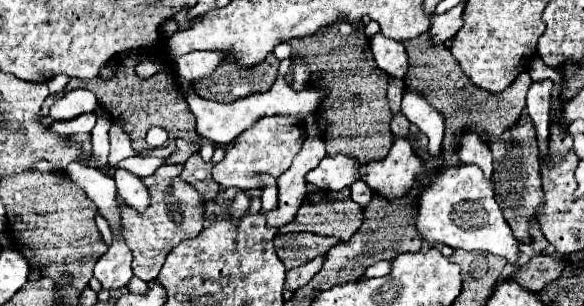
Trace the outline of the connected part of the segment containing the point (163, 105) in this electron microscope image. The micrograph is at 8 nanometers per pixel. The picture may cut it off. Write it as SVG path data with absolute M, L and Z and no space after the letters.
M160 46L144 48L144 50L142 50L142 54L126 54L126 56L118 56L118 72L116 72L116 76L114 76L112 80L102 80L102 78L76 80L76 78L72 78L72 80L68 82L68 86L66 86L66 90L64 90L62 94L70 92L70 90L76 90L76 88L86 88L86 90L94 92L94 94L96 94L96 98L98 98L98 102L100 102L100 106L102 106L102 108L106 108L106 110L110 112L110 116L112 116L112 118L118 118L118 122L122 122L124 130L126 130L126 132L130 134L130 138L132 138L132 148L134 148L136 152L144 152L144 150L148 150L146 132L148 132L152 126L162 126L162 128L166 128L166 130L168 130L168 134L170 134L170 140L184 138L184 140L188 140L188 142L204 144L206 140L198 138L198 134L196 134L196 118L194 118L194 114L190 112L188 104L184 102L184 98L176 92L176 86L172 84L172 78L170 78L170 74L172 74L172 72L158 72L158 74L154 74L154 76L152 76L152 78L148 78L148 80L138 78L138 74L134 72L136 62L140 62L140 60L156 60L156 58L158 58L158 60L164 60L164 62L168 62L168 64L172 62L170 58L166 58L166 54L164 54L164 50L162 50Z

